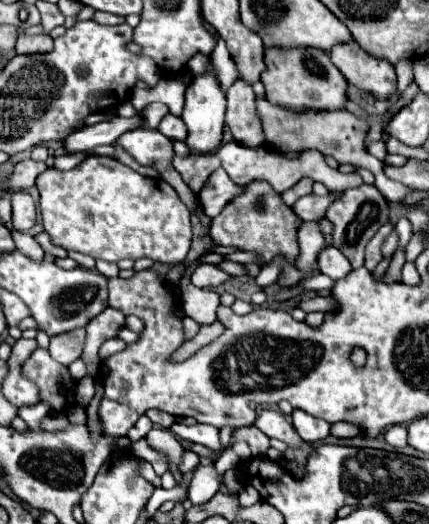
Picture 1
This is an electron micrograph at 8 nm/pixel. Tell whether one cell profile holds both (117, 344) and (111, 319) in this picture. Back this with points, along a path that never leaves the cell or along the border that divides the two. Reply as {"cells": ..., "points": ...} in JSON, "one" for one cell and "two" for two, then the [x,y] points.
{"cells":"two","points":[[100,360],[100,346],[104,342],[106,342],[106,340],[117,337]]}

